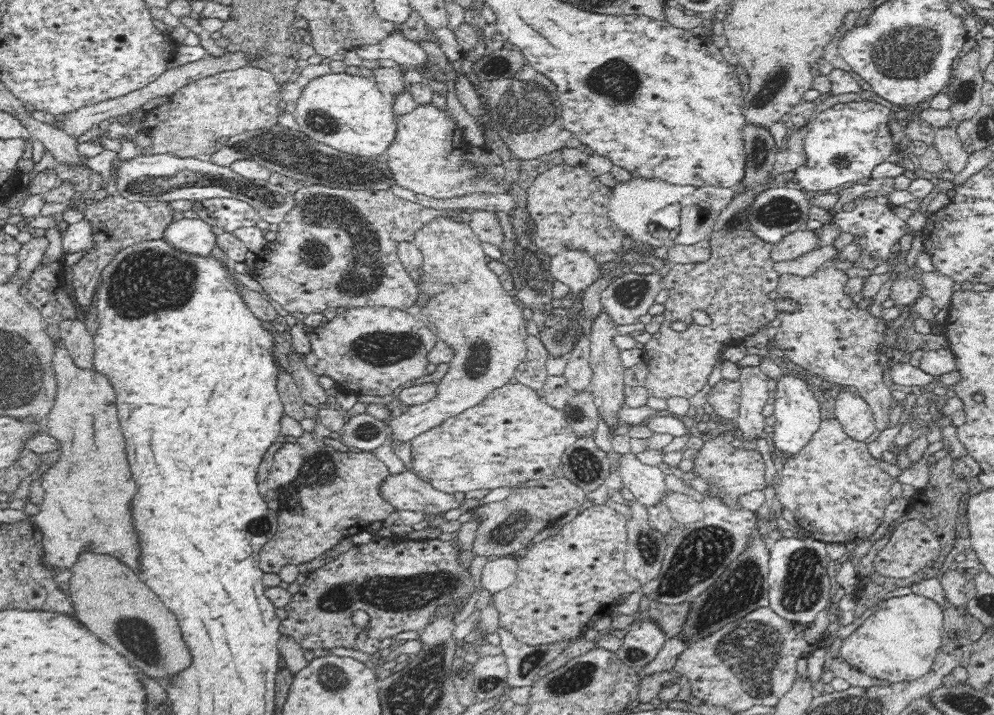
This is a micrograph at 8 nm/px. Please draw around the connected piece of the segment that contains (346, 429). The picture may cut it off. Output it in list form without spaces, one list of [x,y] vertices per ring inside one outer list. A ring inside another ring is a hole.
[[[351,415],[344,426],[340,438],[347,446],[360,451],[373,451],[386,442],[390,434],[387,422],[380,421],[371,415]]]

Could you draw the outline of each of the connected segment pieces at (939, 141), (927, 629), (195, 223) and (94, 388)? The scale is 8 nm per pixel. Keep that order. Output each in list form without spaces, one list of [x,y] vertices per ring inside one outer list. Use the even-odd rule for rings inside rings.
[[[953,126],[938,128],[934,145],[936,145],[938,154],[945,162],[945,168],[954,175],[958,174],[967,165],[969,153],[964,150],[963,143]]]
[[[914,593],[906,596],[892,597],[886,601],[880,601],[869,612],[864,622],[841,640],[841,646],[836,654],[846,664],[856,668],[862,674],[886,680],[889,683],[901,683],[915,681],[923,678],[932,668],[937,650],[942,644],[942,635],[945,616],[940,605],[936,602]]]
[[[177,216],[163,234],[174,248],[186,253],[208,257],[218,246],[218,237],[214,235],[212,226],[200,218]]]
[[[53,342],[53,358],[51,367],[55,371],[58,385],[57,398],[45,419],[45,429],[56,437],[60,443],[60,460],[48,469],[41,478],[44,499],[39,512],[32,515],[30,523],[40,527],[42,533],[42,558],[40,563],[48,569],[68,569],[78,560],[82,552],[98,552],[108,556],[118,556],[120,562],[128,564],[136,574],[140,566],[140,544],[138,534],[134,530],[130,504],[136,494],[136,482],[130,476],[126,446],[122,438],[122,430],[116,418],[116,398],[114,388],[106,377],[94,368],[86,370],[78,368],[68,349],[61,342]]]

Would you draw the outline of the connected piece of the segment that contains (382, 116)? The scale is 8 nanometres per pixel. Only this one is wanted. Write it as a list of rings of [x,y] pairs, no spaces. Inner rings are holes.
[[[330,73],[311,80],[301,92],[295,103],[296,120],[300,128],[304,128],[308,136],[314,137],[316,142],[322,142],[340,152],[356,154],[356,156],[378,156],[386,152],[395,139],[397,133],[396,114],[393,111],[395,99],[388,93],[383,93],[377,85],[375,77],[362,78],[358,73]]]

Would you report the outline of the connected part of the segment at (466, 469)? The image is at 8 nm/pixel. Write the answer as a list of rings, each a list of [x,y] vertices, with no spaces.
[[[506,383],[480,405],[415,436],[410,441],[411,464],[414,473],[442,492],[463,493],[470,492],[470,488],[494,490],[552,474],[561,466],[563,452],[576,439],[564,412],[551,408],[528,386]]]

